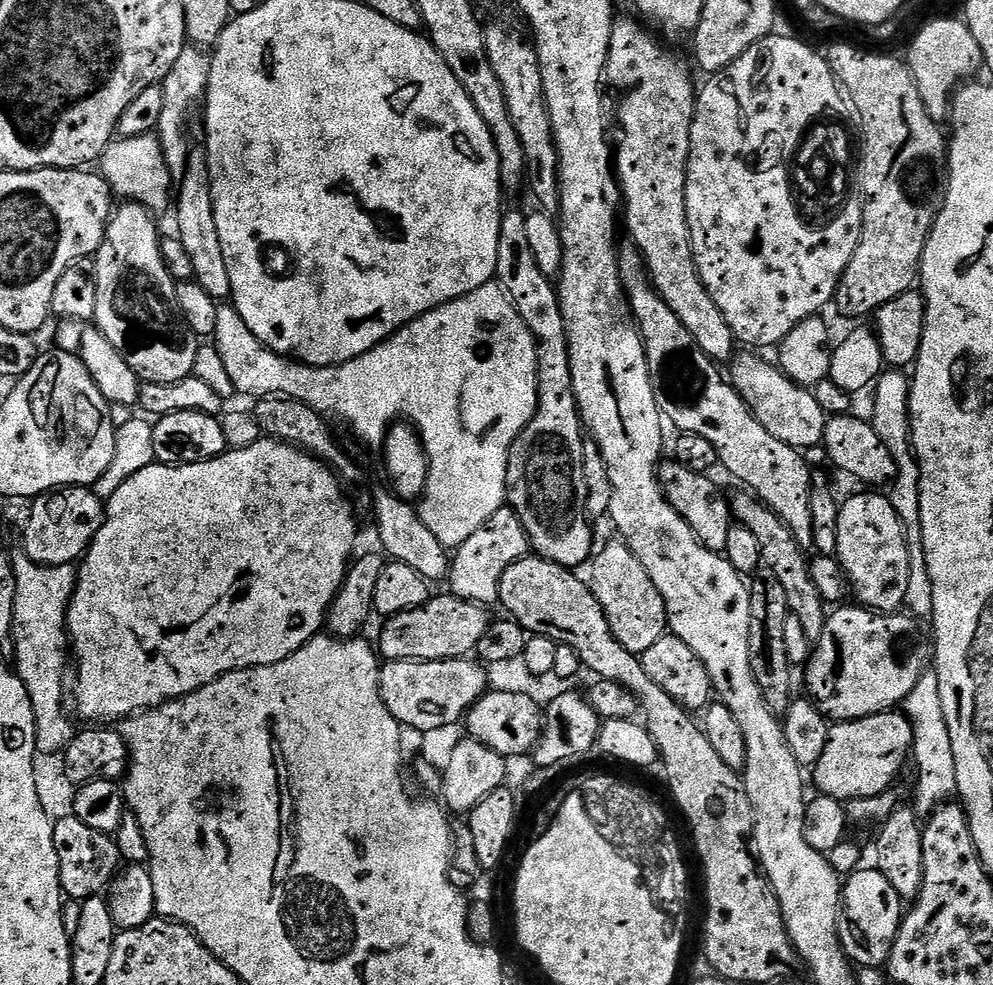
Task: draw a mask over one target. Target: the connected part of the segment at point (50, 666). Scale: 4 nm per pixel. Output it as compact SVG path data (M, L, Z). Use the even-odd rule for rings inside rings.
M27 554L13 555L12 561L14 578L18 578L12 628L12 637L16 639L14 671L26 686L34 706L37 753L41 757L51 752L60 754L74 735L73 717L64 713L64 671L70 668L68 607L76 593L78 572L71 564L39 564Z

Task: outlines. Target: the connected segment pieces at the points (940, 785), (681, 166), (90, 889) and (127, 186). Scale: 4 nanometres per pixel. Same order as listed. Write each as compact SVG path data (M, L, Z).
M929 670L922 678L918 678L918 686L910 690L910 694L905 698L902 711L912 724L914 742L912 743L911 759L916 760L916 801L914 807L917 816L927 818L936 811L942 804L947 804L956 796L958 786L958 770L954 766L954 746L950 742L950 726L946 726L946 714L942 714L942 694L938 690L938 678L935 671Z
M617 19L615 23L612 25L612 33L610 34L610 50L608 51L608 61L606 62L606 66L604 67L604 80L606 81L607 87L608 84L613 88L614 91L620 95L620 105L616 108L616 120L620 123L620 145L615 145L614 148L614 171L618 177L618 183L620 186L620 195L622 197L622 220L628 223L628 232L632 235L631 243L636 247L636 249L640 252L640 255L644 257L644 267L647 268L649 276L652 277L652 284L656 287L656 292L659 293L661 297L663 297L664 301L668 306L670 306L670 310L674 310L674 314L678 314L678 322L682 322L682 326L686 326L686 330L690 330L690 334L694 334L694 342L698 342L698 346L702 346L702 350L711 358L711 360L715 360L717 362L728 362L731 361L734 353L738 348L738 341L735 336L732 335L732 331L730 330L730 326L728 325L728 318L722 314L722 310L718 310L718 306L714 302L714 298L708 292L708 287L702 282L702 278L698 274L698 270L696 269L696 259L694 258L694 254L692 253L692 235L690 234L690 230L688 229L688 219L686 218L686 174L688 173L688 155L690 154L690 126L694 122L694 114L696 113L696 97L698 95L697 89L694 87L692 89L692 72L693 69L690 67L688 69L688 64L683 60L680 56L675 56L674 53L671 52L668 48L663 48L662 45L659 44L658 41L655 40L654 37L651 36L650 33L647 32L646 29L643 28L645 25L641 23L639 19L636 20L620 20Z
M65 814L61 820L57 819L52 829L60 863L61 893L69 900L81 902L89 900L91 896L101 895L112 883L122 864L115 839L93 830L86 826L86 822L71 814Z
M154 134L113 139L98 161L99 175L112 187L117 197L127 198L153 213L169 211L174 200L174 177L166 166L160 139Z

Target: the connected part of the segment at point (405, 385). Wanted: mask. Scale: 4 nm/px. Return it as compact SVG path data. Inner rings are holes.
M499 283L483 284L478 290L470 290L462 298L454 298L426 314L422 314L414 322L410 322L405 328L400 328L388 340L383 340L378 346L374 346L366 354L358 358L350 358L345 364L331 364L325 368L316 368L313 364L302 364L293 360L291 356L279 356L276 352L265 346L246 326L242 320L242 314L234 306L218 307L218 326L214 337L214 346L218 354L222 354L222 363L226 365L226 371L230 373L230 382L234 382L237 393L242 397L263 398L265 396L282 396L285 400L297 400L306 406L310 406L315 412L319 412L325 418L332 418L336 415L358 439L370 447L379 449L384 442L384 436L393 424L404 421L412 425L420 434L420 441L424 443L424 449L428 455L428 481L424 495L418 501L418 511L422 522L430 526L430 534L442 542L442 546L449 550L455 550L474 534L499 508L505 507L506 493L506 470L508 469L508 455L512 449L512 443L518 438L518 434L528 425L530 418L536 412L536 343L526 326L526 322L520 320L516 307L507 292L500 287Z

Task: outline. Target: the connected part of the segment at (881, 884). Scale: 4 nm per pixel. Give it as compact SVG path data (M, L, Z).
M860 866L843 881L840 947L853 965L883 969L892 953L901 919L902 901L898 890L874 866Z

